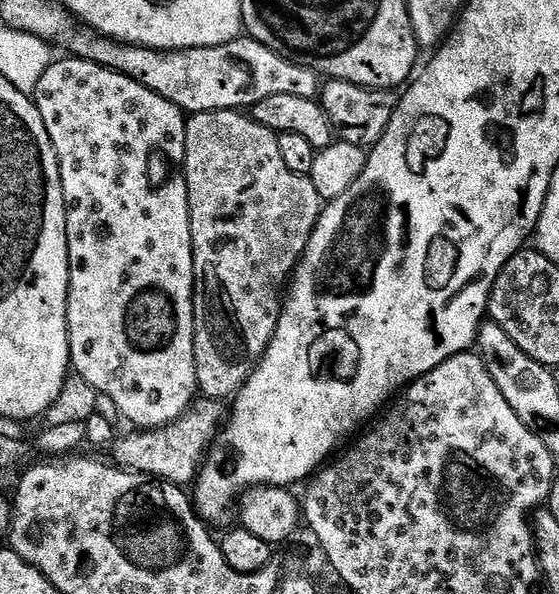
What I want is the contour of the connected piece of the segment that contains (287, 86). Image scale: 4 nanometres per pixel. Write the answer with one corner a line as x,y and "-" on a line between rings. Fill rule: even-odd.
87,27
81,28
80,41
89,49
93,58
112,66
150,91
162,95
185,114
217,113
223,109
247,110
270,95
298,95
302,99
317,100
322,93
321,74
305,65
297,65
280,53
275,53
250,35
241,35
230,43
201,49
174,49
161,51
143,49
113,41

